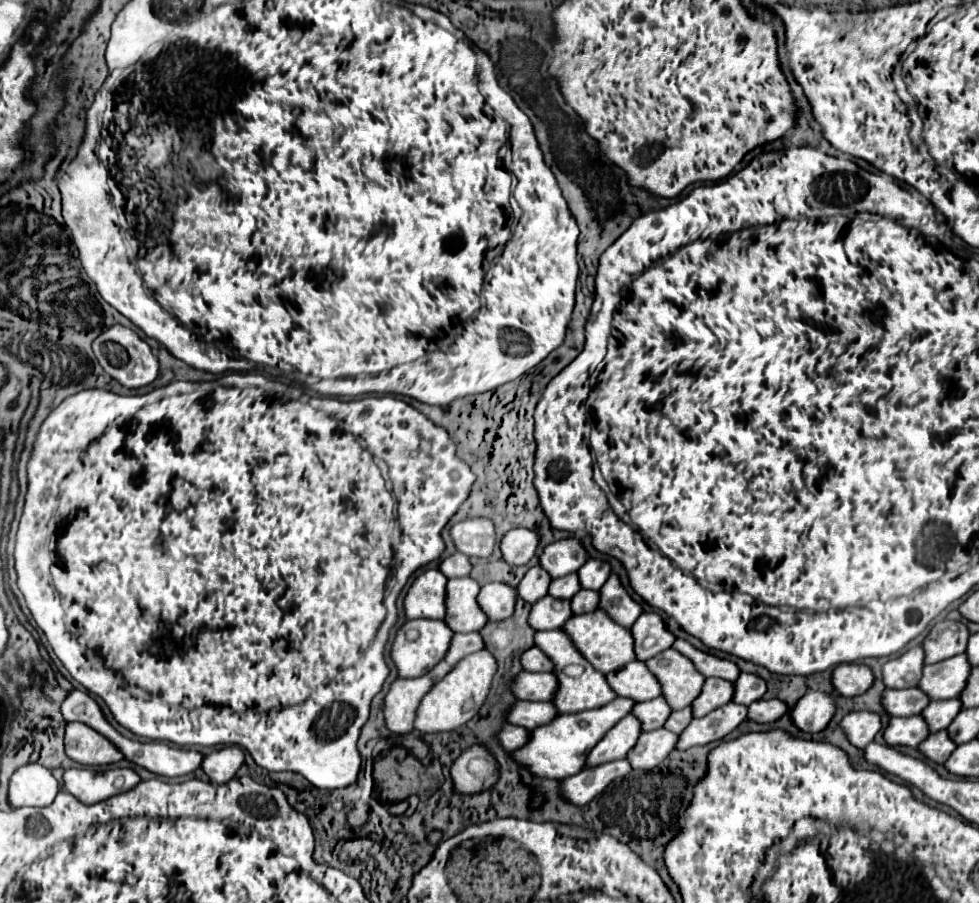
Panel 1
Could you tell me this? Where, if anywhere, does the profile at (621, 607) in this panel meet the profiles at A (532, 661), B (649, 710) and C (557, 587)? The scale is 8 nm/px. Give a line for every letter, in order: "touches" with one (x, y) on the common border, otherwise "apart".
A: apart
B: apart
C: apart

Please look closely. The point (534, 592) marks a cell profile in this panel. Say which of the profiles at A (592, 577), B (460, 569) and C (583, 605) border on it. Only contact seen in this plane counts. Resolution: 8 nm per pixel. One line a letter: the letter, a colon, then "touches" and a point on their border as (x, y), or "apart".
A: apart
B: apart
C: apart

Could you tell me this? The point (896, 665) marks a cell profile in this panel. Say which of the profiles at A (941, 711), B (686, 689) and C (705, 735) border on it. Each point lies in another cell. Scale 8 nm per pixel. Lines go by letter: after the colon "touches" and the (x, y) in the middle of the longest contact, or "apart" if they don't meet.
A: apart
B: apart
C: apart

